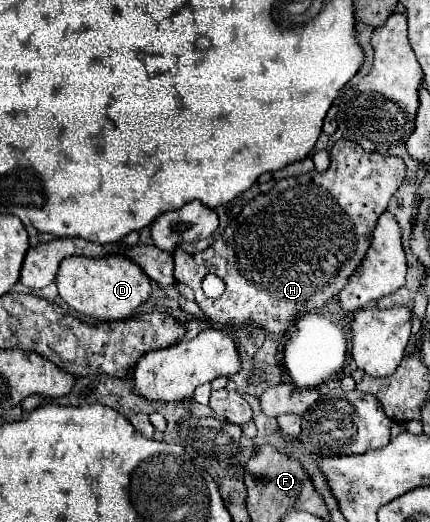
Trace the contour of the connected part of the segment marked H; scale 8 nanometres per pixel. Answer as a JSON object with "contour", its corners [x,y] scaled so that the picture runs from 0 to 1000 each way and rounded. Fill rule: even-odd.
{"contour":[[[807,266],[779,270],[765,297],[770,320],[756,331],[723,328],[714,335],[653,343],[630,366],[584,381],[477,481],[449,489],[421,477],[407,481],[407,534],[453,557],[453,577],[481,607],[560,630],[602,626],[653,638],[686,623],[700,603],[747,592],[807,546],[816,523],[835,511],[858,477],[877,420],[942,339],[942,312],[928,301],[858,293]],[[481,523],[500,523],[523,542],[523,561],[509,573],[486,573],[467,554],[467,538]]]}

